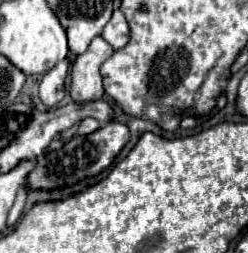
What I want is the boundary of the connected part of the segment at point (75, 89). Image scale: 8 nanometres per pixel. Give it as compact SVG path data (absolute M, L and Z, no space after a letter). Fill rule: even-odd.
M97 36L85 54L79 54L71 64L71 88L69 94L75 102L85 104L93 100L101 100L103 84L99 68L113 54L113 48Z

